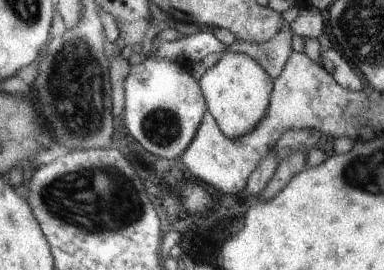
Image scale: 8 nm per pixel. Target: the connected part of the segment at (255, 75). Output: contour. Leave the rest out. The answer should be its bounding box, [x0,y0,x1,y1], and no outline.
[199,51,273,138]

